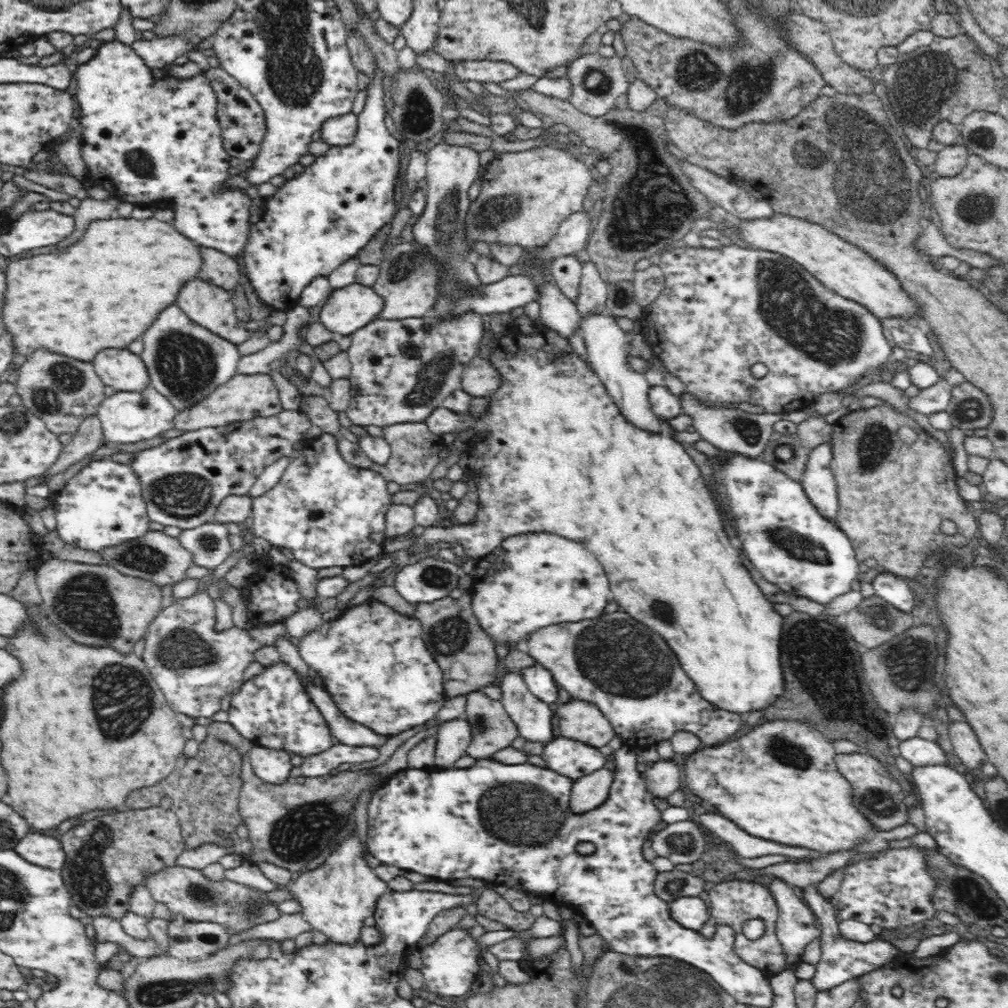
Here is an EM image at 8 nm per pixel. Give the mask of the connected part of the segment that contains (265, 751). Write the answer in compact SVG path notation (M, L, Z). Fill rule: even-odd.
M253 746L248 755L254 773L262 779L262 782L277 785L284 783L290 777L292 760L290 754L283 750Z

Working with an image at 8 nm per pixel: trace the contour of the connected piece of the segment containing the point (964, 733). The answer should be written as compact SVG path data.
M949 722L945 726L945 732L948 747L955 752L960 764L979 770L980 762L986 760L986 754L982 752L974 730L966 722Z

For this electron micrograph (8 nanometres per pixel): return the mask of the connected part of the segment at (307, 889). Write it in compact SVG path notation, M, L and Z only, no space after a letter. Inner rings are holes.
M354 833L348 834L322 865L311 871L299 872L294 880L288 881L287 884L274 884L264 876L258 865L247 860L243 860L239 867L224 870L224 874L230 881L247 884L266 892L291 890L302 906L304 920L308 921L312 928L324 932L328 940L332 940L330 944L353 946L354 943L360 943L360 930L364 926L362 920L374 914L377 900L390 891L388 883L380 879L366 863L364 854L367 853L366 845L364 846Z

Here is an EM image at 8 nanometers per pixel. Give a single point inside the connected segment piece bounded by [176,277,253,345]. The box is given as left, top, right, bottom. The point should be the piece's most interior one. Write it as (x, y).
(210, 306)

